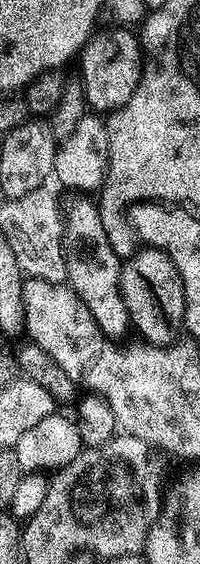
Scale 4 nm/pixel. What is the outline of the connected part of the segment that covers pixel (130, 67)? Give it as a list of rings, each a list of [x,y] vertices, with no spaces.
[[[108,27],[103,31],[105,33],[100,33],[101,31],[93,32],[78,54],[78,62],[80,61],[78,80],[84,86],[84,99],[87,108],[92,111],[111,111],[122,107],[126,103],[126,99],[130,99],[130,95],[134,95],[134,91],[140,82],[140,70],[142,68],[140,39],[131,28]]]

